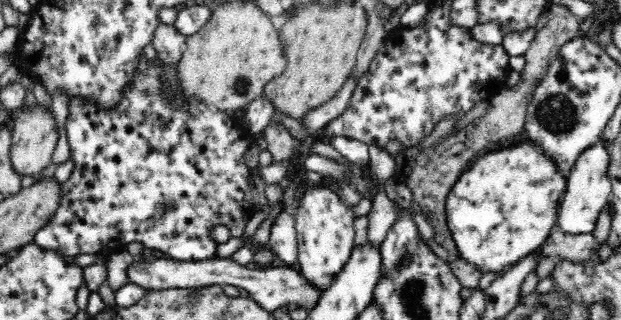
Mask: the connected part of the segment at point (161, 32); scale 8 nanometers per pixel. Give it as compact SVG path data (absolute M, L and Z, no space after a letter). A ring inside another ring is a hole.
M161 23L157 25L156 33L151 43L162 65L175 65L181 59L181 45L187 39L188 36L182 35L173 24Z

